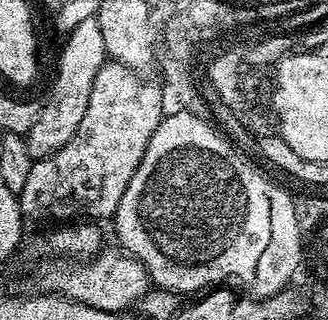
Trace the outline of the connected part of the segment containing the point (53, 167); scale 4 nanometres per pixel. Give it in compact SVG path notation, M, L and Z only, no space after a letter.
M107 62L100 74L96 74L96 82L92 82L92 94L88 98L88 110L84 110L84 119L80 126L76 126L76 134L72 134L60 150L42 160L35 160L28 179L24 181L24 190L16 194L27 221L103 222L113 217L120 206L120 198L124 198L124 190L128 190L128 182L132 182L132 174L136 174L136 166L140 166L144 158L144 150L148 150L148 142L152 142L152 134L156 134L164 119L163 89L158 84L145 84L138 76L141 75L135 69L125 68L117 62Z

